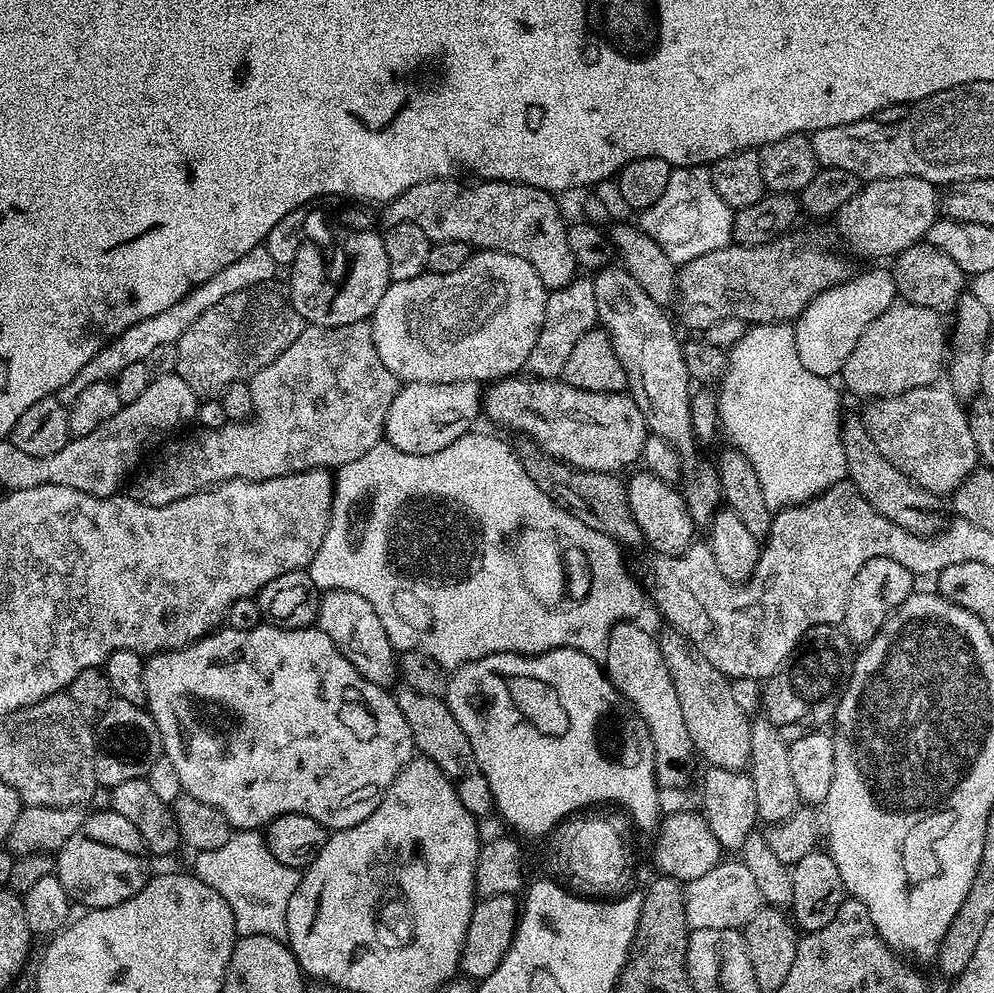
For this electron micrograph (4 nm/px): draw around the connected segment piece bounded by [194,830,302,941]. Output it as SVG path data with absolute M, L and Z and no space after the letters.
M236 830L218 850L195 853L194 874L210 890L226 898L230 914L234 914L237 937L269 936L275 940L287 941L286 910L290 906L290 894L298 890L302 872L299 868L282 866L274 854L270 854L268 843L256 830Z

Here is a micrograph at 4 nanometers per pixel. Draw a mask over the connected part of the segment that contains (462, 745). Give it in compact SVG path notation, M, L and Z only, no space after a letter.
M403 682L395 685L394 695L398 702L398 710L402 710L402 718L406 718L406 726L410 726L415 751L423 759L434 762L434 766L438 766L438 770L446 774L462 806L466 806L466 810L470 810L472 816L483 818L487 812L491 813L494 805L490 786L474 758L466 734L462 734L462 726L458 726L454 714L450 714L447 703L439 696L418 694L418 690Z

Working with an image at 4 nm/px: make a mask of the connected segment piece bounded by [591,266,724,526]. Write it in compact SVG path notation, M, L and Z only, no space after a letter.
M623 266L599 269L591 277L594 298L598 301L598 324L612 338L618 362L628 375L628 388L632 401L642 410L649 433L665 439L680 453L683 460L682 491L684 501L697 526L708 526L722 508L723 488L720 473L711 459L703 460L696 451L696 435L690 420L693 385L686 370L682 340L676 337L677 325L667 316L665 309Z

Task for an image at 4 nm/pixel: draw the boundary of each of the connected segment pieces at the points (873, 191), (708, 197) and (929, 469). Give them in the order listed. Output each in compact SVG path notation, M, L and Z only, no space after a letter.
M917 176L869 180L846 202L834 217L836 228L842 239L848 243L849 253L857 252L860 256L889 256L895 258L902 250L921 243L927 237L930 226L938 219L941 193L937 185L926 182Z
M707 167L673 168L666 191L654 206L643 209L639 227L654 242L666 250L666 258L679 266L698 258L698 254L710 254L710 250L722 250L733 243L732 218L734 209L722 202L722 194L714 190L711 171Z
M915 388L906 390L903 396L882 396L865 404L868 405L862 411L862 419L874 446L919 488L951 494L978 467L968 413L951 388Z

